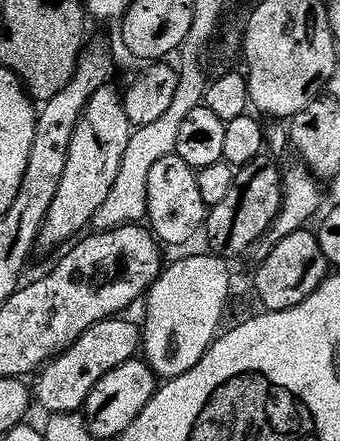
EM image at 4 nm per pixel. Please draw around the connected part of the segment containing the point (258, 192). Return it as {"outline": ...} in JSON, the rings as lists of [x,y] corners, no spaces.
{"outline":[[[257,161],[247,163],[235,172],[230,193],[219,205],[211,208],[206,215],[206,232],[211,254],[233,261],[239,255],[247,256],[252,246],[272,228],[284,200],[281,168],[272,163]]]}

